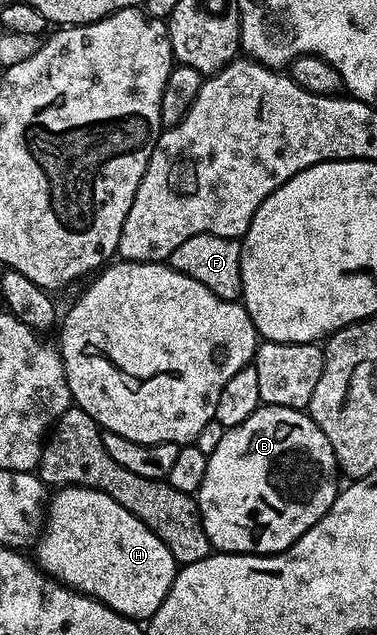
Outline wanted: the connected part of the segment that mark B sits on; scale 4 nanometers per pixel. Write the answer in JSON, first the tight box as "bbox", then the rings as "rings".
{"bbox":[197,404,341,555],"rings":[[[260,404],[259,409],[253,411],[249,419],[245,419],[245,423],[220,432],[220,434],[219,442],[213,447],[210,446],[205,479],[201,479],[201,487],[197,494],[201,523],[205,527],[205,535],[209,539],[212,550],[221,553],[257,553],[260,555],[285,552],[290,545],[297,543],[297,539],[301,539],[301,535],[305,535],[305,531],[309,531],[309,527],[313,527],[313,523],[317,523],[317,519],[321,519],[321,515],[325,515],[325,511],[329,511],[329,507],[334,503],[341,488],[339,464],[333,455],[333,446],[330,445],[329,439],[325,439],[325,431],[321,431],[321,427],[317,427],[315,420],[304,410]]]}

